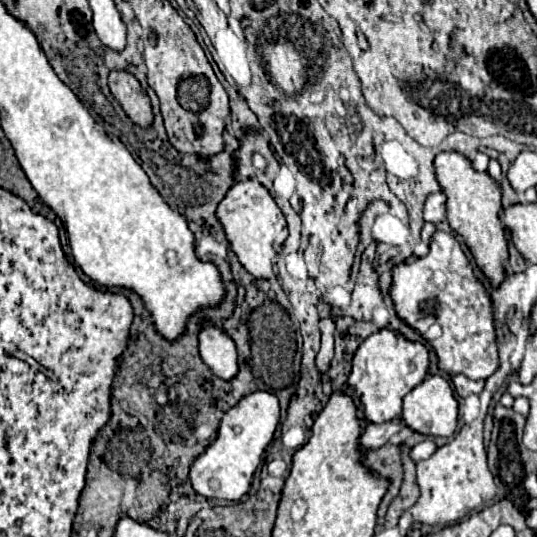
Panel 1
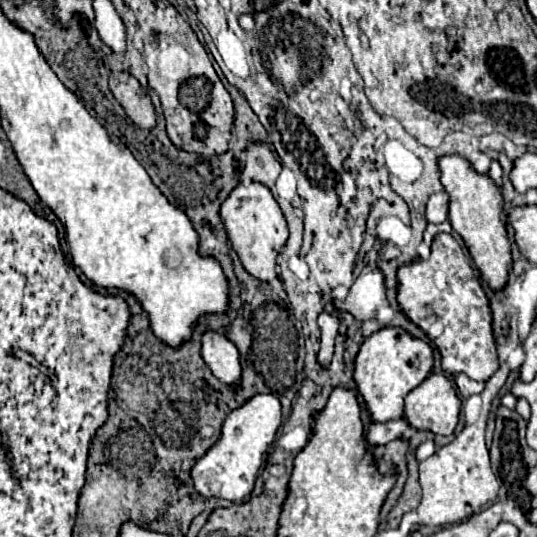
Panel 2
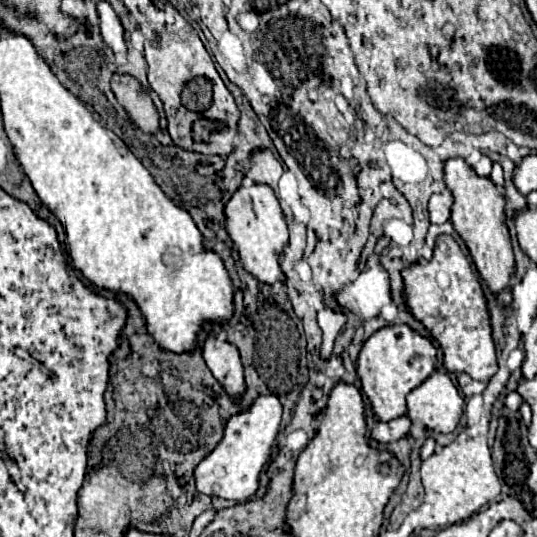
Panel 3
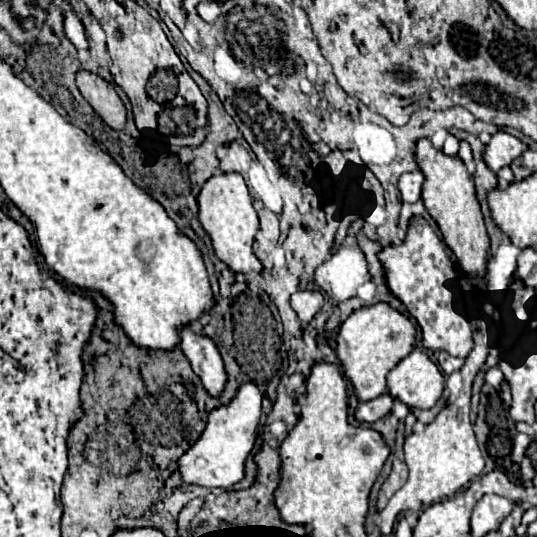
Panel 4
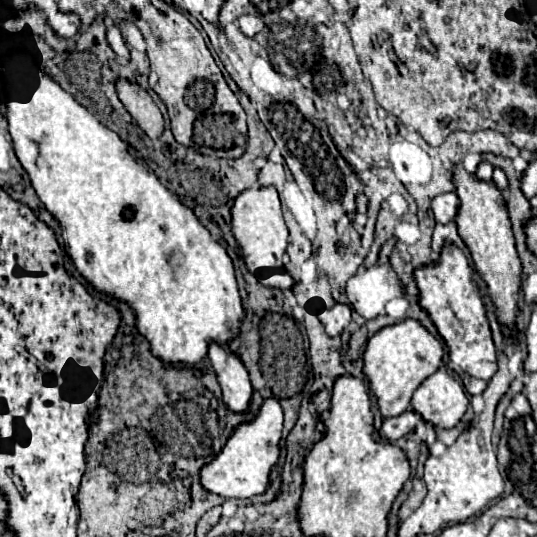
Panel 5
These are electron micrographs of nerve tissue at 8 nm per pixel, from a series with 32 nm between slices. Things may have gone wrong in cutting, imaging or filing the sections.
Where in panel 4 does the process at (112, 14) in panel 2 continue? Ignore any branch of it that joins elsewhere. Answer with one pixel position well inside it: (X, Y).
(75, 30)

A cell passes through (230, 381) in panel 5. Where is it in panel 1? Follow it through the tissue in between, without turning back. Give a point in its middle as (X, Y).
(219, 352)

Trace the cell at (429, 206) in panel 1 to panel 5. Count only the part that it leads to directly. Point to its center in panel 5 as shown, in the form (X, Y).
(445, 206)

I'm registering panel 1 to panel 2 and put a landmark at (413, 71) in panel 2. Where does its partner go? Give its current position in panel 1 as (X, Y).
(413, 71)

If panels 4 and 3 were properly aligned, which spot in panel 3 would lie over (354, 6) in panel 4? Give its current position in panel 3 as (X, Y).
(394, 24)

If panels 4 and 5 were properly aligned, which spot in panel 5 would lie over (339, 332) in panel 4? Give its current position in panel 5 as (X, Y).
(363, 349)

